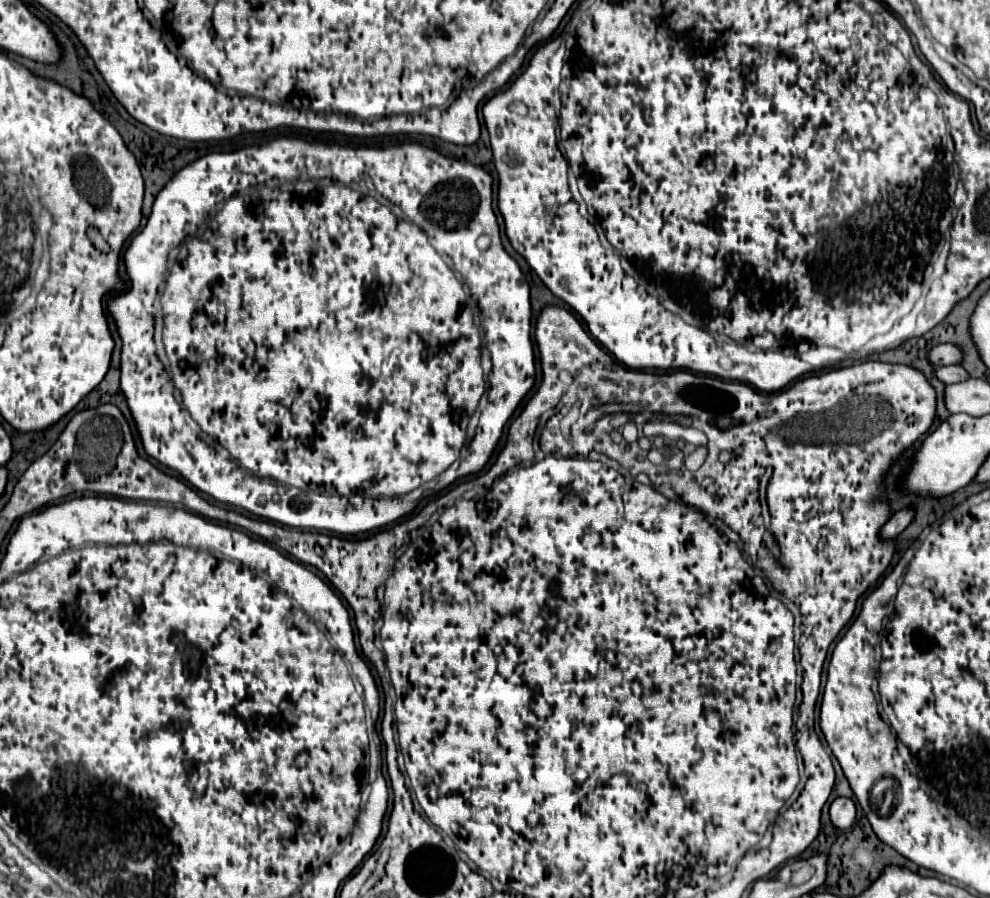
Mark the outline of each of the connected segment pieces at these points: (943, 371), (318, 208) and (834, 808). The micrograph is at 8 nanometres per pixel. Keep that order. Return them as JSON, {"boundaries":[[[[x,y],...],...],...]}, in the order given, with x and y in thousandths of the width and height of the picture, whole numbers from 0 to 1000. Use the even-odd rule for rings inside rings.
{"boundaries":[[[[957,406],[957,409],[948,409],[944,415],[946,415],[946,420],[948,420],[955,429],[971,427],[971,424],[977,424],[977,422],[979,422],[979,415],[977,415],[971,406]]],[[[285,151],[278,154],[278,157],[274,157],[274,159],[262,161],[262,164],[249,164],[249,166],[235,168],[235,170],[213,170],[213,173],[207,173],[207,175],[191,182],[189,186],[185,186],[161,213],[146,255],[134,264],[130,277],[126,280],[126,297],[128,297],[128,306],[132,311],[132,322],[110,337],[110,344],[118,357],[118,366],[120,366],[122,380],[124,380],[122,433],[124,433],[128,449],[130,449],[130,455],[138,469],[146,502],[155,511],[159,511],[165,518],[183,527],[193,540],[197,540],[201,547],[209,549],[218,558],[231,563],[237,562],[241,567],[249,567],[256,573],[264,573],[272,580],[284,582],[287,586],[311,591],[334,591],[334,594],[342,594],[342,596],[359,596],[359,594],[369,594],[375,589],[383,589],[383,587],[389,587],[389,585],[405,578],[407,573],[415,571],[419,567],[417,556],[409,558],[407,553],[405,556],[383,556],[383,553],[405,551],[405,549],[417,547],[425,538],[435,536],[437,531],[447,527],[462,509],[464,511],[447,527],[447,545],[464,531],[486,524],[488,518],[494,513],[494,509],[496,509],[496,504],[498,504],[498,500],[500,500],[500,496],[508,482],[512,467],[518,462],[524,447],[532,440],[532,435],[540,427],[540,395],[538,395],[538,382],[536,382],[534,317],[532,317],[524,295],[520,293],[520,288],[516,288],[514,282],[508,277],[508,271],[504,264],[504,251],[502,251],[502,244],[500,244],[500,237],[496,231],[496,226],[498,226],[496,204],[498,204],[496,194],[486,185],[460,175],[456,177],[442,167],[421,158],[411,158],[392,164],[366,161],[359,165],[353,161],[304,157],[303,154]],[[256,208],[260,210],[260,222],[256,222],[252,228],[247,228],[245,213],[256,210]],[[381,217],[385,217],[391,224],[395,224],[397,228],[401,228],[417,251],[413,246],[401,244],[393,231],[379,224]],[[213,233],[219,233],[217,244],[209,242],[209,237]],[[205,248],[211,248],[211,253],[209,253],[209,257],[201,259]],[[486,262],[496,264],[496,273],[492,280],[486,280],[482,275],[482,266]],[[177,275],[183,275],[183,282],[179,286],[181,293],[177,297],[171,297],[169,286]],[[166,315],[167,351],[169,351],[167,360],[169,360],[169,364],[165,369],[165,380],[167,380],[167,389],[171,393],[175,422],[167,415],[167,409],[159,398],[157,380],[155,380],[157,335],[161,333],[162,320]],[[474,333],[479,334],[478,336],[484,342],[486,362],[483,363],[486,366],[488,379],[490,371],[490,386],[496,393],[496,413],[492,420],[492,440],[488,440],[490,424],[488,424],[488,411],[486,411],[486,373],[484,373],[482,362],[478,360]],[[177,431],[181,433],[185,449],[177,442]],[[486,440],[488,440],[488,447],[485,447],[483,451],[483,457],[486,459],[484,473],[480,478],[478,489],[472,496],[468,496],[470,493],[472,462],[478,458],[474,453],[482,453],[482,447]],[[185,451],[209,484],[219,487],[223,491],[223,498],[213,498],[209,491],[205,491],[197,484],[197,480],[187,469]]],[[[845,888],[837,899],[837,908],[839,908],[839,916],[845,923],[858,923],[862,919],[862,914],[864,914],[864,908],[866,908],[862,890]]]]}

